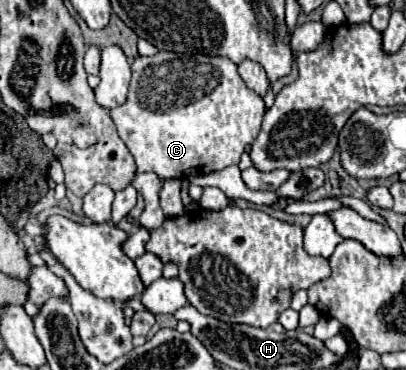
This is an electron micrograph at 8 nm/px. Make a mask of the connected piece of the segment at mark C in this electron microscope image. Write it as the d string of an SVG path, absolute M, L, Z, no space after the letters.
M158 51L152 57L136 57L132 61L132 81L124 105L110 111L118 135L136 159L138 171L152 171L160 179L184 179L188 173L212 173L228 165L238 165L244 147L252 143L260 131L264 101L256 93L248 93L238 67L226 57L184 55Z

